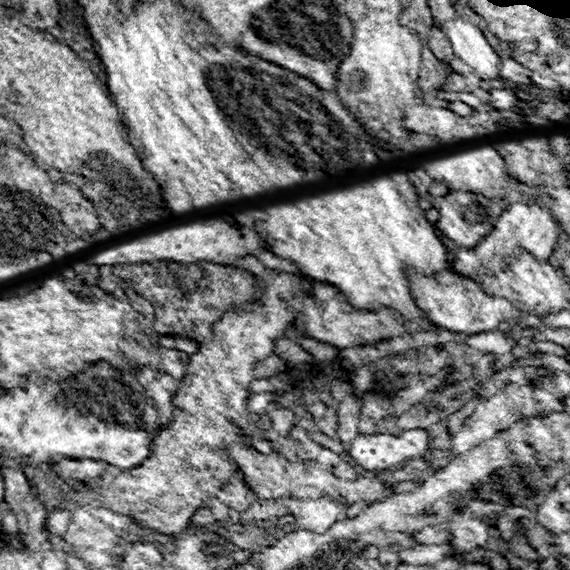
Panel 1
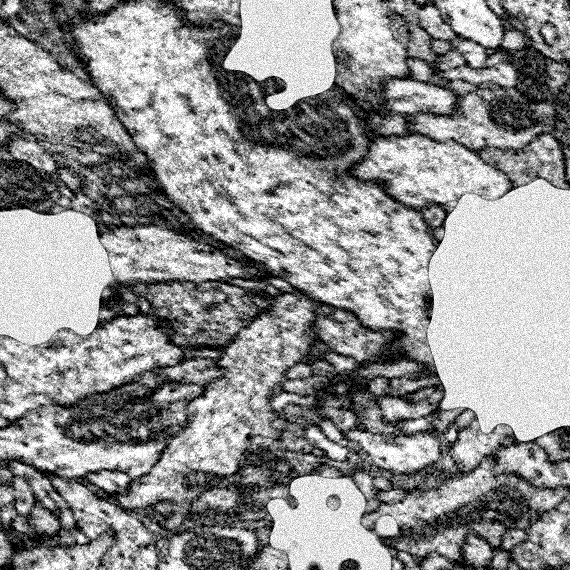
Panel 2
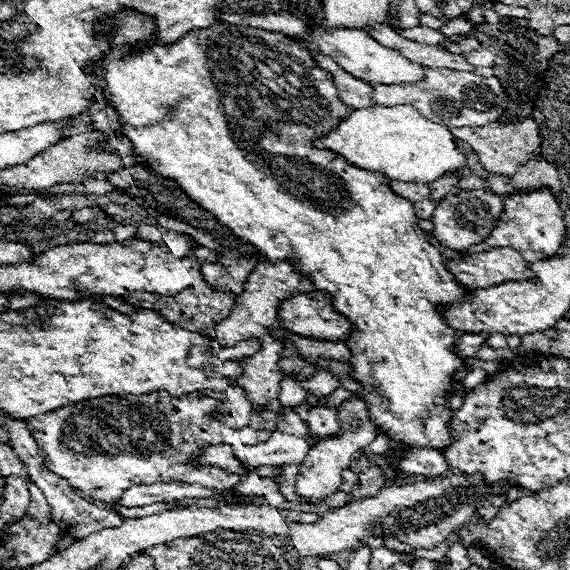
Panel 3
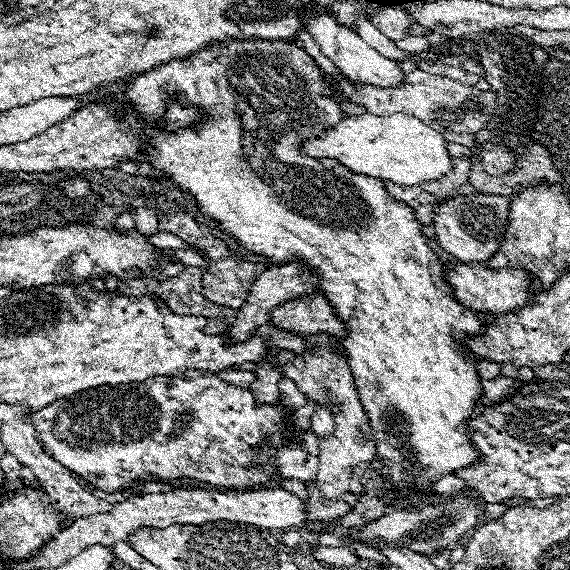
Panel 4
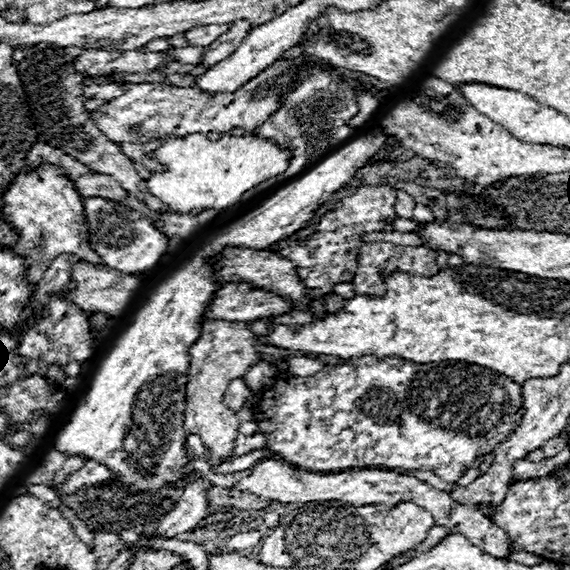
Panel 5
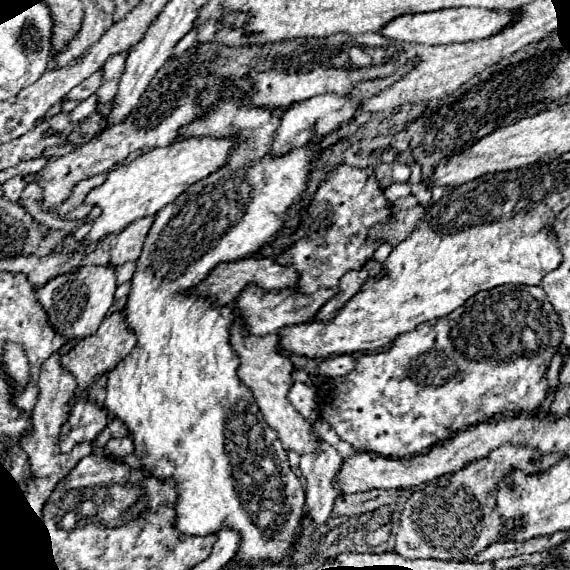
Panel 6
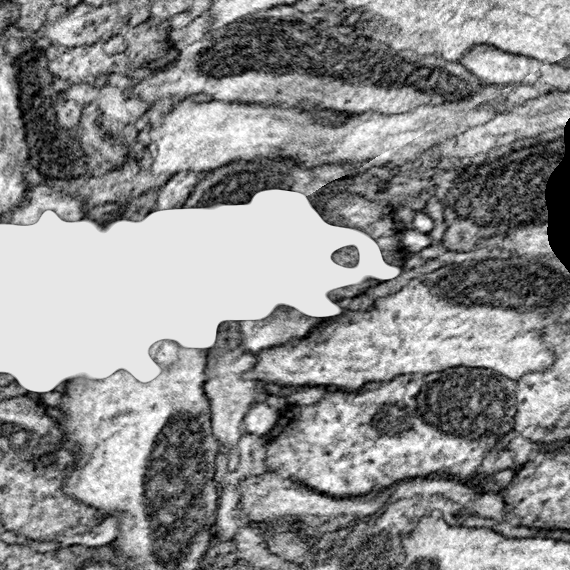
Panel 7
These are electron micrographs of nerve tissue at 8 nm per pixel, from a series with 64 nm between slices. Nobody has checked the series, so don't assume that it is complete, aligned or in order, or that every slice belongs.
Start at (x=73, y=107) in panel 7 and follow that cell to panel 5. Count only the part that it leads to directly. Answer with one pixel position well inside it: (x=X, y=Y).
(x=105, y=92)

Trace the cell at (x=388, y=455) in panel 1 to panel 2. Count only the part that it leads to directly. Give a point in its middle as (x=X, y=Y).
(x=399, y=454)

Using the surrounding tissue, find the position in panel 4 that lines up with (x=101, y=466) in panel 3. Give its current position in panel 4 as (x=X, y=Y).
(x=95, y=455)

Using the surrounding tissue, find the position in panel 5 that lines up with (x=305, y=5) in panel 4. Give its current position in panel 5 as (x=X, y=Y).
(x=284, y=24)

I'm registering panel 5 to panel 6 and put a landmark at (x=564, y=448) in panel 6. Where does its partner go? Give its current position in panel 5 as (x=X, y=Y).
(x=461, y=527)

